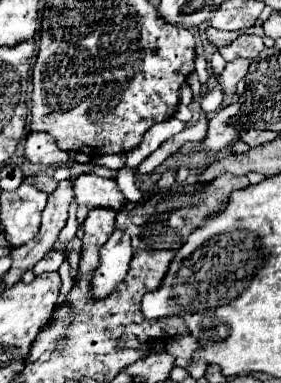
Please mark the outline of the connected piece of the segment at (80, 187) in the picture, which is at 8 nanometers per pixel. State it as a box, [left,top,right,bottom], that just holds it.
[75,174,127,212]

